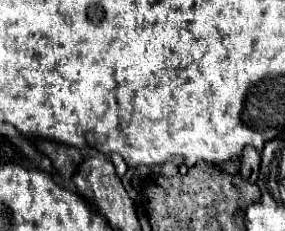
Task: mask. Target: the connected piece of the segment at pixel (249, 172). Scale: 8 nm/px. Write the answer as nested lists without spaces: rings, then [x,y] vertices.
[[[244,148],[242,158],[240,158],[240,174],[248,182],[256,182],[258,168],[260,168],[260,154],[254,148]]]

